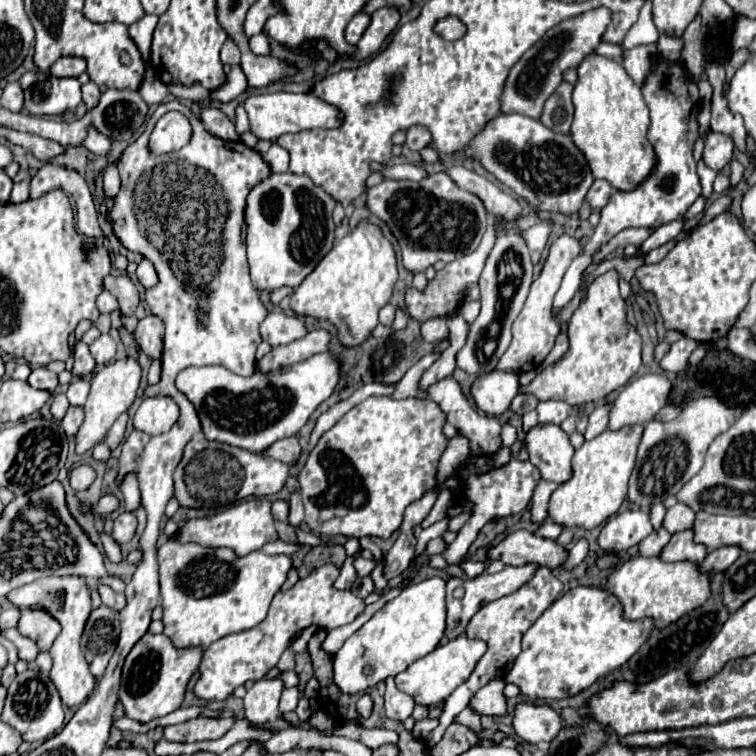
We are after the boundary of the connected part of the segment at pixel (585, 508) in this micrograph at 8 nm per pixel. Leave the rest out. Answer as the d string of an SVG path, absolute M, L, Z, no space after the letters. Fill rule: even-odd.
M627 426L621 430L605 430L583 446L573 456L573 478L563 482L551 496L549 518L563 526L597 528L607 522L623 504L627 496L627 480L635 466L637 446L643 434L643 426Z

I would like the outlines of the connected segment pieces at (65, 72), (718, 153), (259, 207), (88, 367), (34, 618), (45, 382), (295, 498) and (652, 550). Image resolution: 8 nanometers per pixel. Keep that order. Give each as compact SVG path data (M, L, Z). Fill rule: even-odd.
M59 58L53 66L51 66L51 76L57 76L57 78L65 78L65 76L79 76L81 72L85 72L85 60L83 58Z
M711 132L709 138L705 140L703 160L711 170L719 172L723 166L727 166L733 160L733 150L735 150L735 142L731 136L721 132Z
M293 172L271 174L267 180L261 180L251 188L245 206L245 226L247 258L255 288L297 288L303 282L303 278L333 246L333 206L335 200L327 192L319 190L309 176Z
M79 342L75 346L75 364L73 364L73 376L89 376L95 370L95 360L89 354L89 348L85 342Z
M43 608L21 610L21 620L17 628L23 636L35 640L41 652L47 652L61 632L61 624Z
M41 366L41 368L33 368L33 372L29 374L27 382L29 382L33 388L53 392L53 390L57 388L57 374L51 372L51 370L47 370L45 366Z
M291 492L291 512L289 512L289 524L291 526L299 526L303 522L303 504L301 504L301 496L299 492Z
M665 528L653 530L641 544L639 544L639 554L641 556L659 556L661 550L667 546L671 540L671 534Z

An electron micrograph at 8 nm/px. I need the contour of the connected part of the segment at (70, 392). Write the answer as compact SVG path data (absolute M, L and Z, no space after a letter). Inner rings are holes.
M89 378L75 380L73 384L69 384L65 394L73 406L83 406L87 400L87 394L89 394Z

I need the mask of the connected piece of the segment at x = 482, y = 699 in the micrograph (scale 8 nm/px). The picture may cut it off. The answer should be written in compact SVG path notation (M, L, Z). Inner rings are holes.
M491 680L491 684L485 684L475 696L471 698L469 706L475 708L479 714L487 716L503 716L505 714L505 696L503 696L505 680Z

